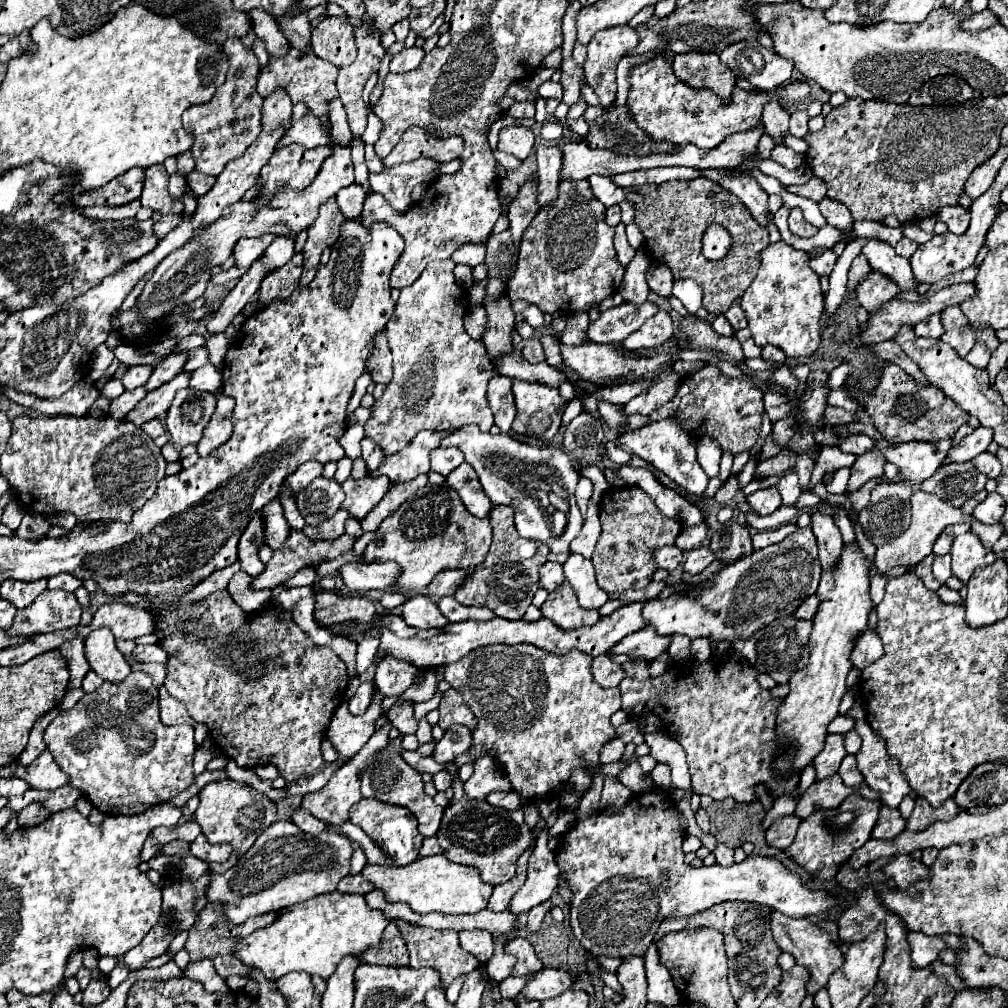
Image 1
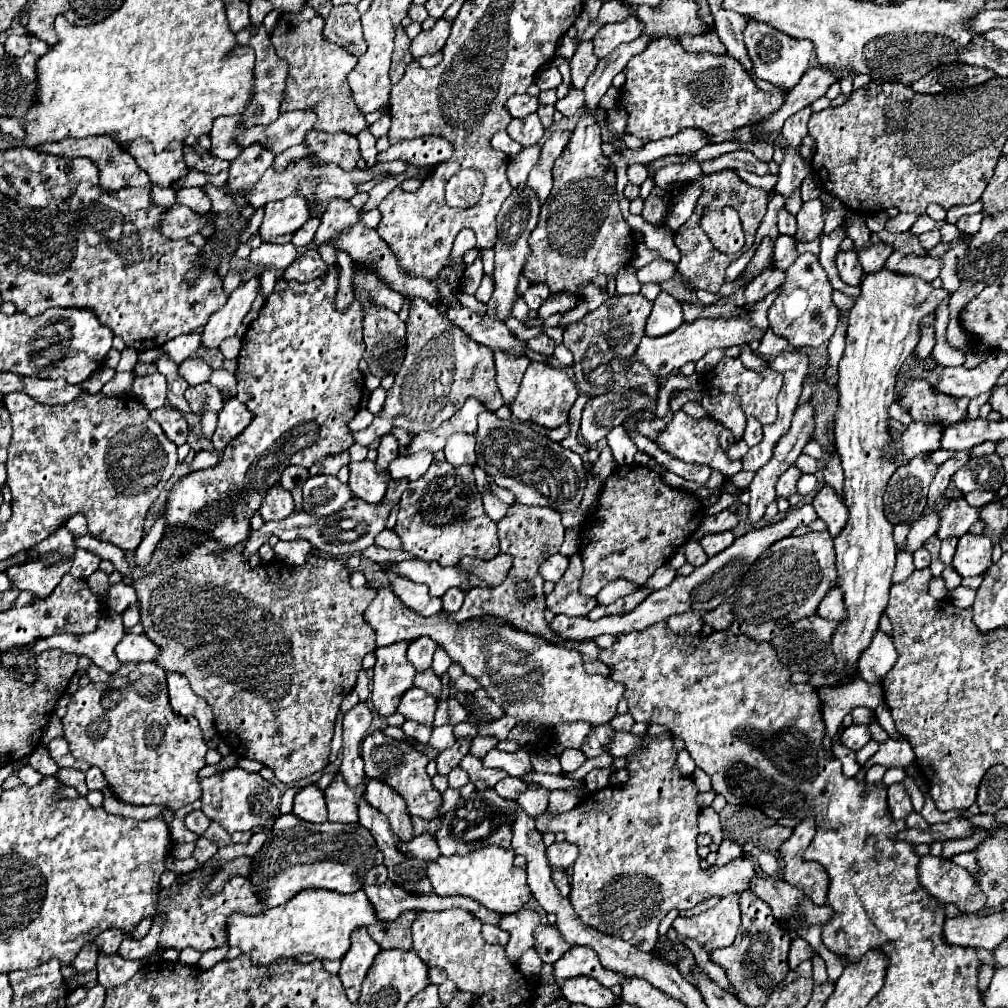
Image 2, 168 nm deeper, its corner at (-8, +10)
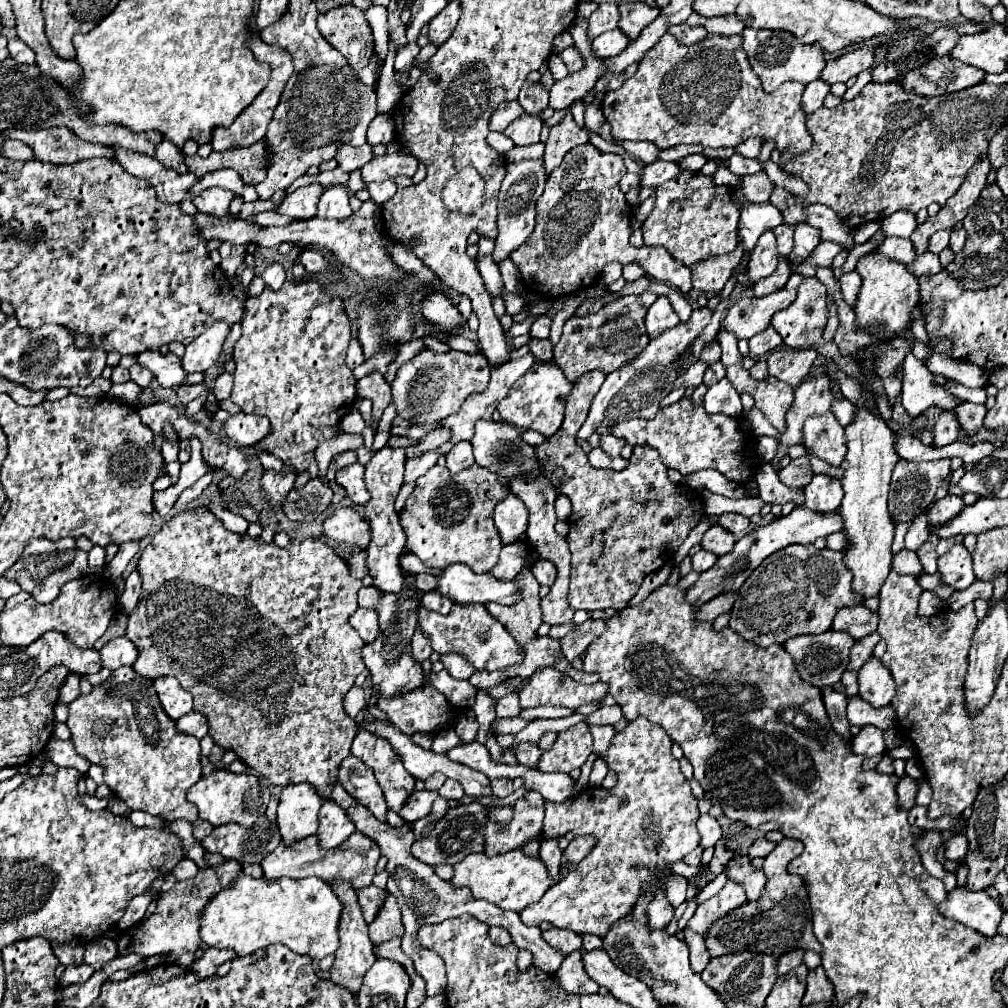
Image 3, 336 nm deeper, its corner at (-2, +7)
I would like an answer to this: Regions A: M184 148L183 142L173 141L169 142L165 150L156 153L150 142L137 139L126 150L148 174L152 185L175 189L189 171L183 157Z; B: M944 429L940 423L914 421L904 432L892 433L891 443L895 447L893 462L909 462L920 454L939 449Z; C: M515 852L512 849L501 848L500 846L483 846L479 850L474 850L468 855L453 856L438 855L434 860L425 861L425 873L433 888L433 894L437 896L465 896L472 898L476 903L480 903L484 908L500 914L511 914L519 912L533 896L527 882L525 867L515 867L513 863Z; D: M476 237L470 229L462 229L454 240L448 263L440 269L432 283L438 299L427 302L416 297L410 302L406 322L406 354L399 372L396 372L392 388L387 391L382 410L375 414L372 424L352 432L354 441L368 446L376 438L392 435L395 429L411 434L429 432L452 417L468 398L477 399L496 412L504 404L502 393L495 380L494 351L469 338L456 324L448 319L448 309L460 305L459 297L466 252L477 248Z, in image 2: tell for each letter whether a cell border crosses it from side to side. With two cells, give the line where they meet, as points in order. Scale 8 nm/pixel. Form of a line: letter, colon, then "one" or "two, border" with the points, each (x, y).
A: one
B: one
C: one
D: one

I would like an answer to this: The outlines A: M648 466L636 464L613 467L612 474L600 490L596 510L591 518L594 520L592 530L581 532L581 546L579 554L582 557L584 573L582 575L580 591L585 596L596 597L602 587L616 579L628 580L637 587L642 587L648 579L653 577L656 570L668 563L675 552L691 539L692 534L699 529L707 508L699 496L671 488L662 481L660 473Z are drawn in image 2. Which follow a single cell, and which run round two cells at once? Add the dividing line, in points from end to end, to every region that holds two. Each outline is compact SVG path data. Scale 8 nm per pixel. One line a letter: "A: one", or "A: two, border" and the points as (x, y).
A: one

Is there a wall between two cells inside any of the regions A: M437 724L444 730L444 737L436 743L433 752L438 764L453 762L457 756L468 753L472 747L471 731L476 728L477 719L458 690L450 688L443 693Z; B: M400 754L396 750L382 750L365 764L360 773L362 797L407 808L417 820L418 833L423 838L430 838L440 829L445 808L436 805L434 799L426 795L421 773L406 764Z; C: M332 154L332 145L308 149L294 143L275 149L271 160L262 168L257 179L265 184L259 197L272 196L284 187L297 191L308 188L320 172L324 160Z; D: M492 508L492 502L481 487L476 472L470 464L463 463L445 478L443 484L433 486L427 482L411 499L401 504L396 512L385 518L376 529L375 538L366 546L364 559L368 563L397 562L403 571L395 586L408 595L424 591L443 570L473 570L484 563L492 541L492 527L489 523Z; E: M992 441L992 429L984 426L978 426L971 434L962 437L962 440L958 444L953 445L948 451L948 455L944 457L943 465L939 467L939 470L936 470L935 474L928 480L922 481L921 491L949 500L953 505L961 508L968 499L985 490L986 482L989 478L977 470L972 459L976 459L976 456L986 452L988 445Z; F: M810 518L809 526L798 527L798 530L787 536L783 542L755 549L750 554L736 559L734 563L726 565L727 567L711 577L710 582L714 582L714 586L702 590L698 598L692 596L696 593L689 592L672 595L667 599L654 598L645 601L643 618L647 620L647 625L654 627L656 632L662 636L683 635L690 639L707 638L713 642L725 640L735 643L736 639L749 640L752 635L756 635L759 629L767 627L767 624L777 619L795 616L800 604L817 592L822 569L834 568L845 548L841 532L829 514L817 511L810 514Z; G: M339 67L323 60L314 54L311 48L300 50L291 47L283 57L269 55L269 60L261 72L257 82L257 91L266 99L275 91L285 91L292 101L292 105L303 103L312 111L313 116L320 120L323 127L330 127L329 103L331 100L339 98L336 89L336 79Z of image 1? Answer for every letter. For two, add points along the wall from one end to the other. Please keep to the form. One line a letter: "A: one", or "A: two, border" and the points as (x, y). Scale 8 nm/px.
A: two, border (444, 731), (451, 724), (455, 723), (465, 725), (470, 731)
B: one
C: one
D: two, border (445, 482), (458, 494), (463, 505), (471, 513), (480, 518), (488, 517)
E: two, border (971, 461), (952, 462), (949, 465), (943, 465)
F: two, border (810, 525), (809, 527), (815, 537), (818, 548), (818, 561), (822, 568)
G: one

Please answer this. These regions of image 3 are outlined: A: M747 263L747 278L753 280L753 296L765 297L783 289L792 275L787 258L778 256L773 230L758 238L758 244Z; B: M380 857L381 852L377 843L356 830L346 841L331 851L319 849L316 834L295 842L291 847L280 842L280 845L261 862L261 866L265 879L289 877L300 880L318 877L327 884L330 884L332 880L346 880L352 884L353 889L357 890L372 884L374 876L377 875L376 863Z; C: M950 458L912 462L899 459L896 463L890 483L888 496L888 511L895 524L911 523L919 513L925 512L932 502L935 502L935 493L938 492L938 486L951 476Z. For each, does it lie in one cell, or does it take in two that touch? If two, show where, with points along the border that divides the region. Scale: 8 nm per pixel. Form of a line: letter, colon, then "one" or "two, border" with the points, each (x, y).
A: two, border (780, 257), (771, 273), (753, 282)
B: one
C: one

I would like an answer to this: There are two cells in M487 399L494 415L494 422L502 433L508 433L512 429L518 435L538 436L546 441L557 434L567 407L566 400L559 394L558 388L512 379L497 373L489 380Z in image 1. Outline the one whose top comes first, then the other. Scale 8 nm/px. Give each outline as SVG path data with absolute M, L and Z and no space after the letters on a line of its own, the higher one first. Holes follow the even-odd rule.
M493 374L487 386L487 399L494 415L494 422L502 433L511 430L515 418L513 379L503 374Z
M513 379L512 390L515 399L515 418L511 429L518 435L538 436L551 440L561 427L562 417L566 411L566 400L559 394L558 388L546 384Z

